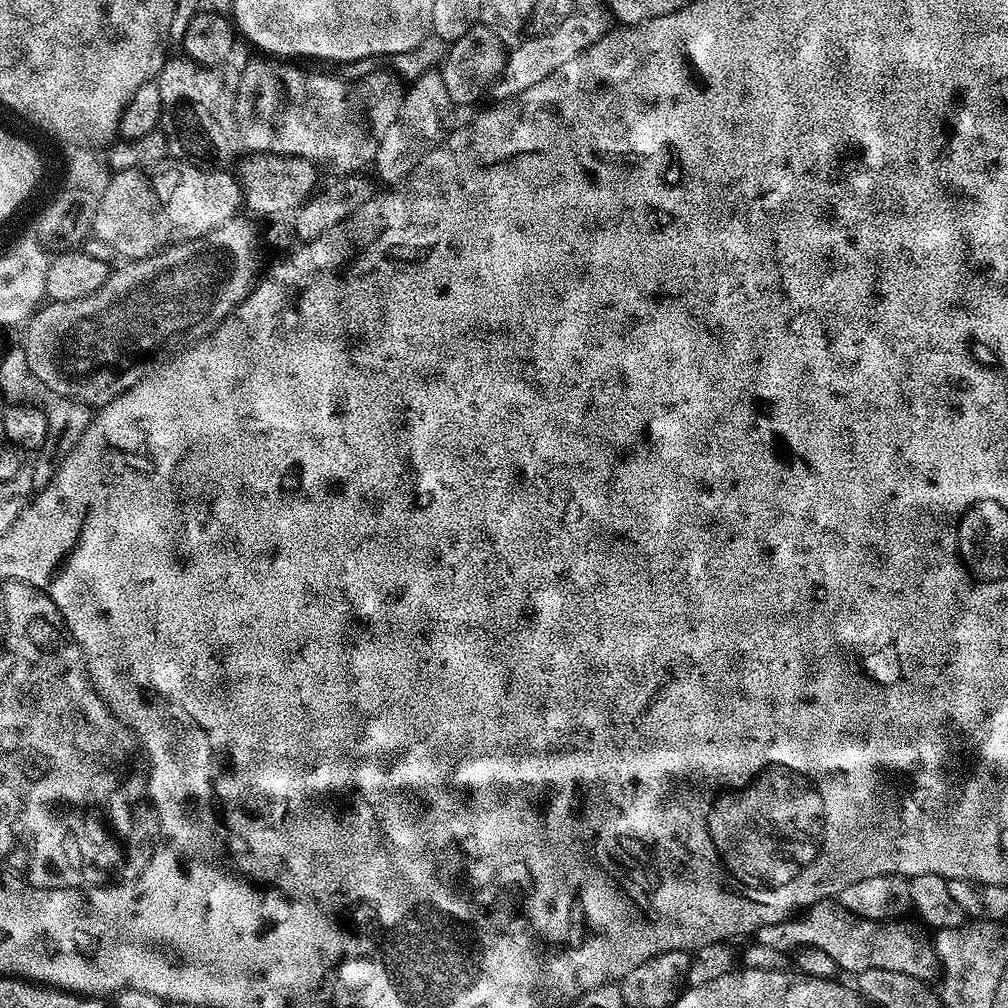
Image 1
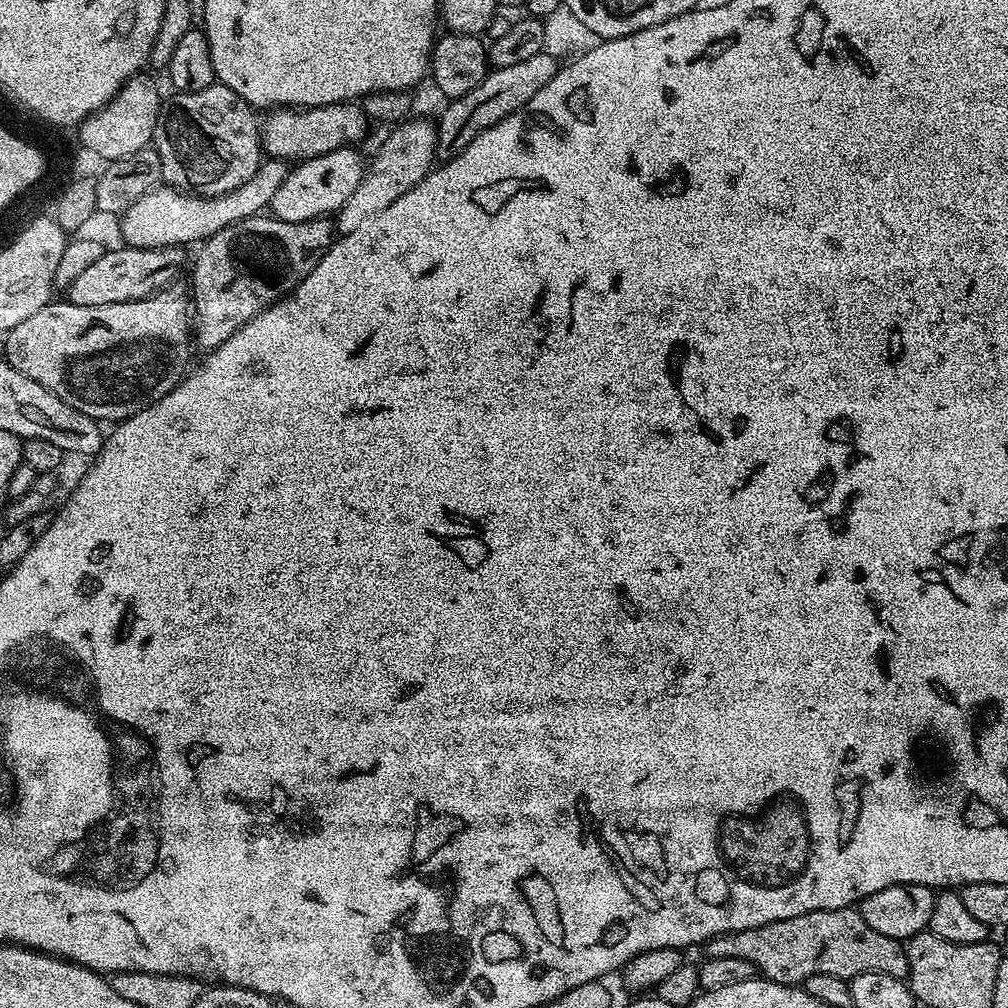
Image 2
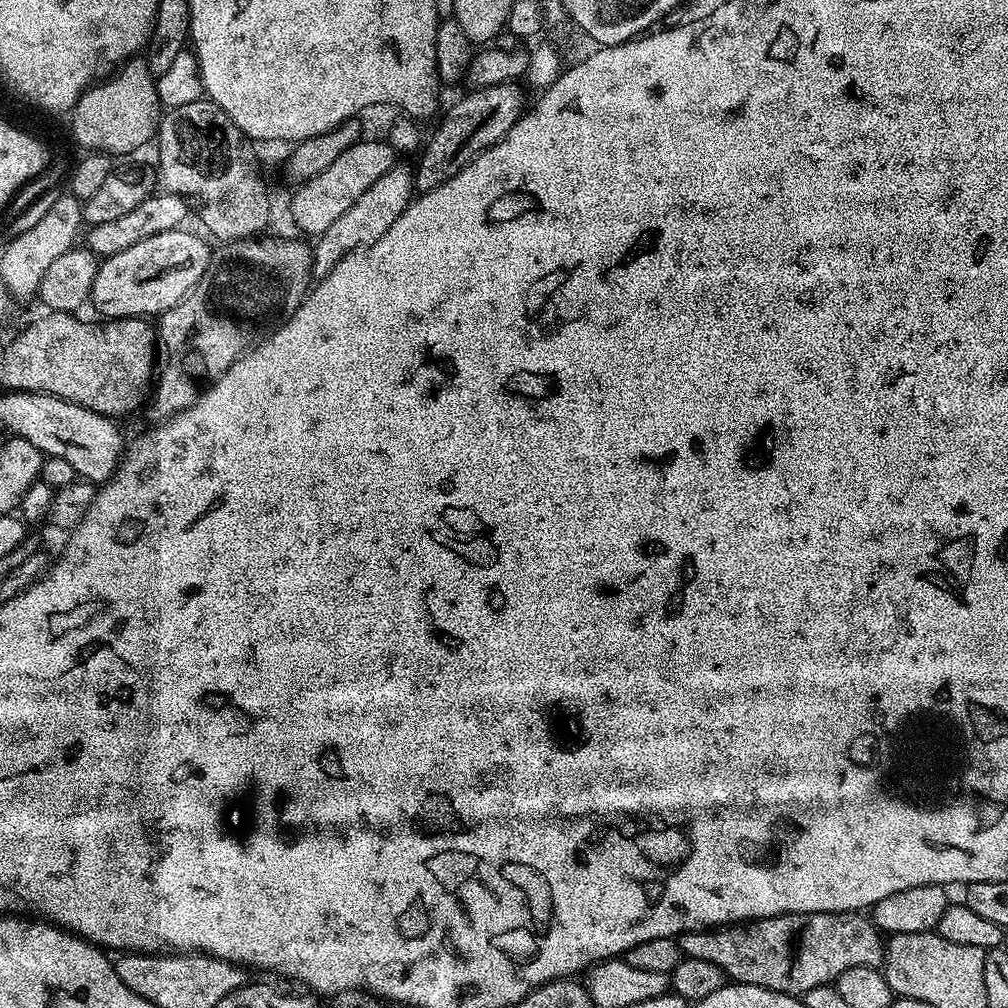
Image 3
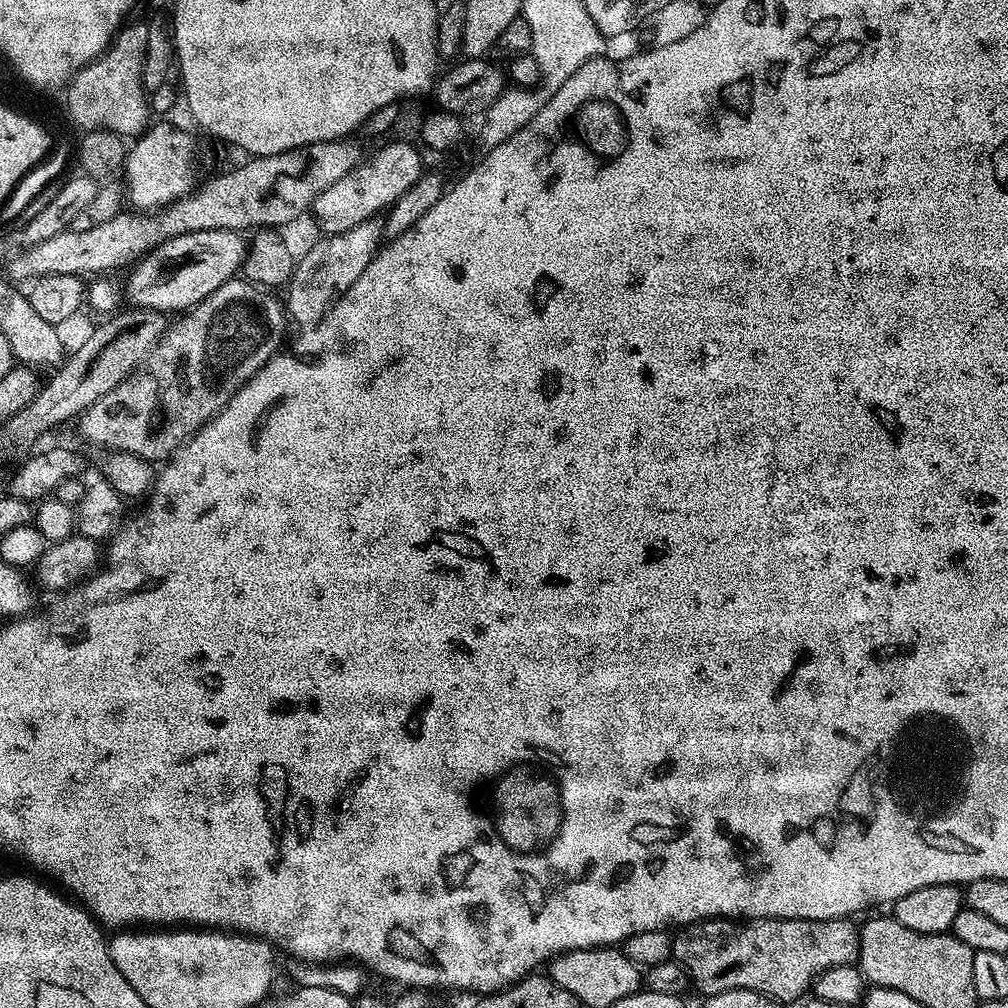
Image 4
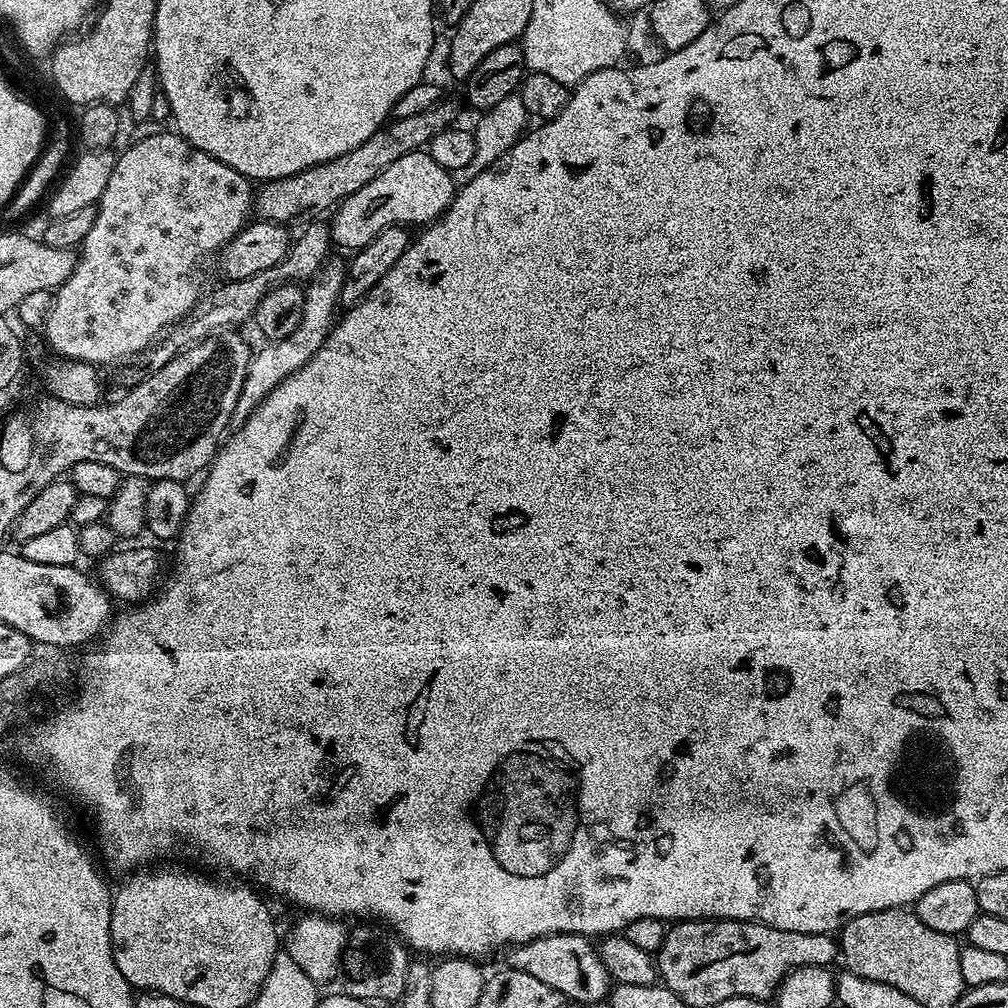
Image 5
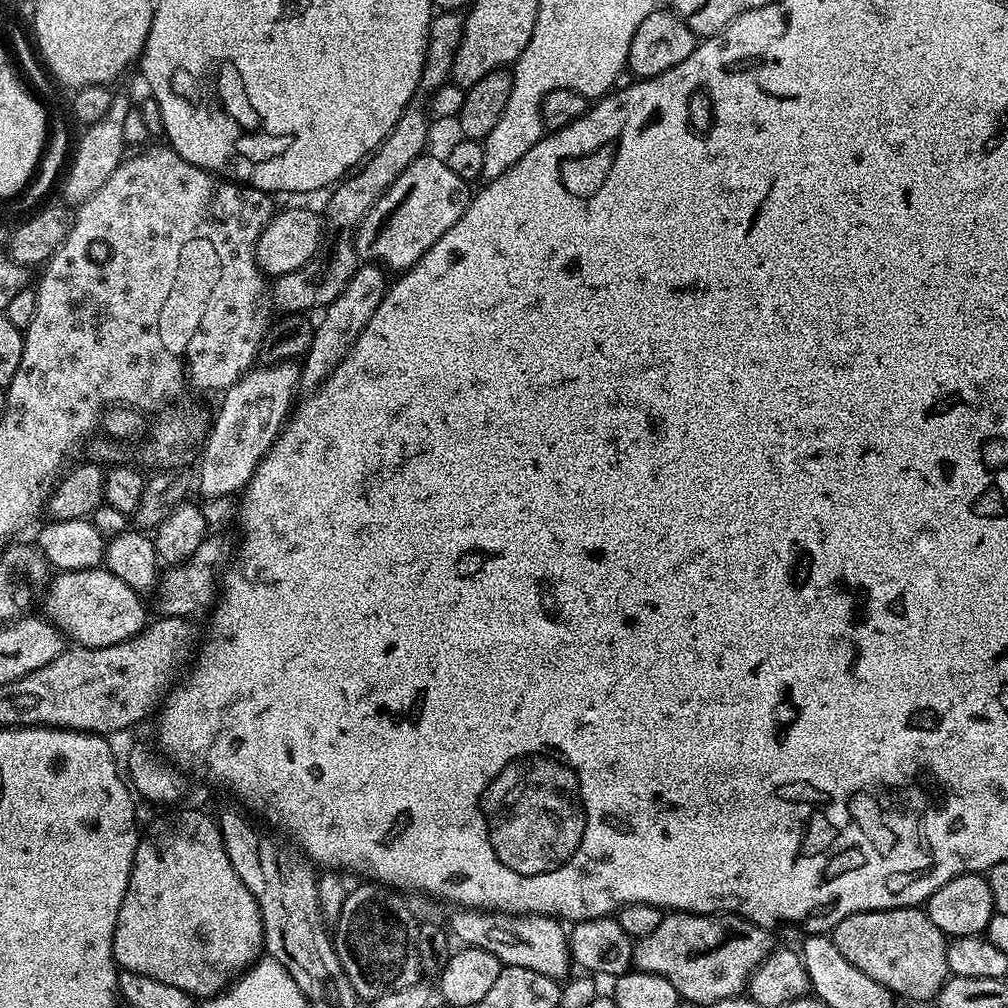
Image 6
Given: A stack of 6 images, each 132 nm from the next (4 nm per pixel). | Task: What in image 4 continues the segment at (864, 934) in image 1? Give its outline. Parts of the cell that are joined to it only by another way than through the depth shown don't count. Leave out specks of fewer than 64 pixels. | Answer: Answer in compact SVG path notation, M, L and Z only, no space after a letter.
M713 918L711 920L698 920L695 924L689 924L679 929L680 933L672 936L672 959L680 965L680 968L688 976L691 987L697 988L701 997L717 996L730 990L750 990L763 996L768 996L772 1000L787 1002L787 1000L796 1000L805 991L811 989L813 979L821 972L830 970L834 966L853 963L860 954L860 933L857 925L848 918L838 920L746 920L737 922L732 918Z

